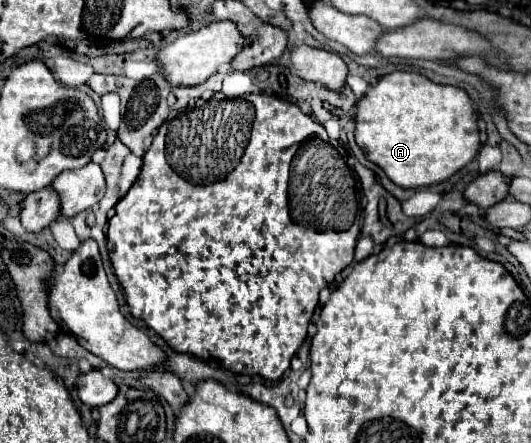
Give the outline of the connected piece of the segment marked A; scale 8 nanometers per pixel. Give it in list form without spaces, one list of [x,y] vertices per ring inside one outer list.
[[[410,71],[380,77],[358,101],[356,143],[398,187],[406,189],[444,183],[472,163],[482,149],[478,111],[470,95],[460,87],[440,85]]]

